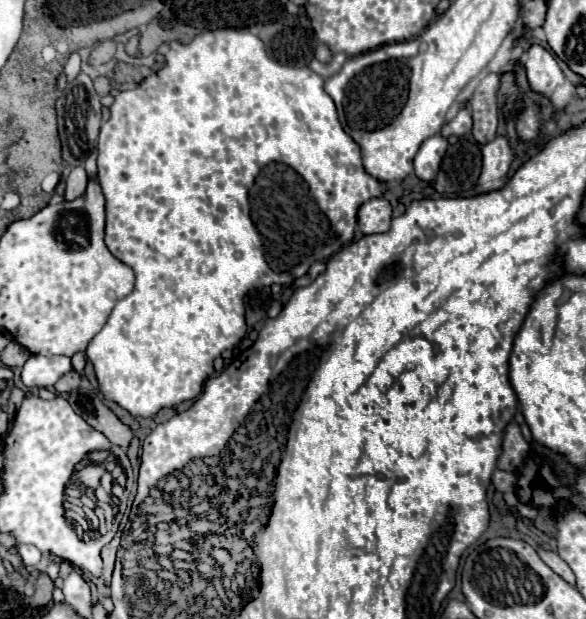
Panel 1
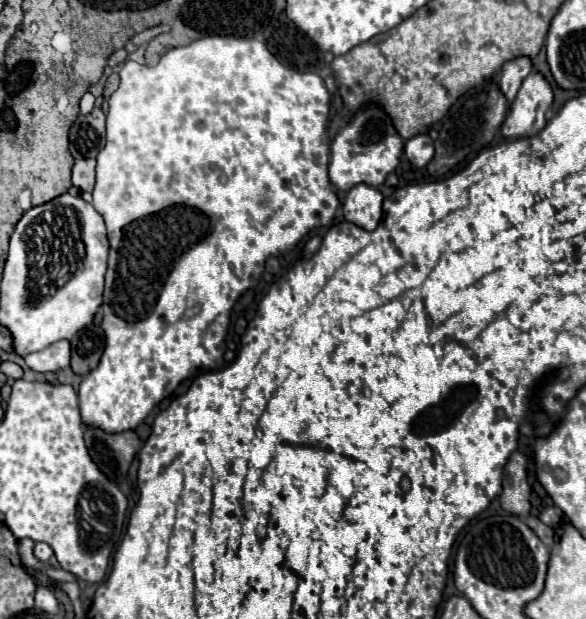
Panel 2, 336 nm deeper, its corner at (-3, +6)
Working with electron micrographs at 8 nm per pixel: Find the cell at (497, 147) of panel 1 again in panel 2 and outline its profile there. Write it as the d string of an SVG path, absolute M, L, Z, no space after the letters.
M515 58L511 62L507 62L501 70L501 76L499 76L499 88L503 92L503 96L507 98L507 102L511 104L523 84L523 80L531 74L533 70L533 64L531 64L531 58Z

